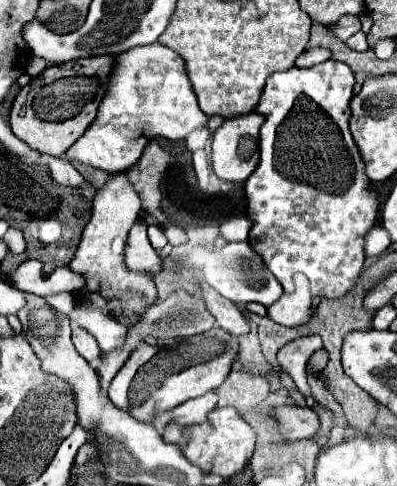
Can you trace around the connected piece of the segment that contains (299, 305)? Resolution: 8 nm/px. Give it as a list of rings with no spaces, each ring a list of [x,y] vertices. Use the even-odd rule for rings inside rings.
[[[304,274],[294,276],[294,292],[282,294],[278,302],[270,306],[270,318],[282,326],[294,328],[294,326],[304,326],[314,318],[314,304],[312,304],[312,294],[310,294],[310,282]]]

